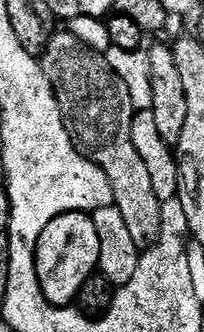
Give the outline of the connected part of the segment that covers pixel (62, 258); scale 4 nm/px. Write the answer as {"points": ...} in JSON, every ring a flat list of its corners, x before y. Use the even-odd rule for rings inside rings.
{"points":[[86,212,63,214,51,221,36,247,36,275,44,296,53,307,70,306,81,287,98,270,99,235]]}

